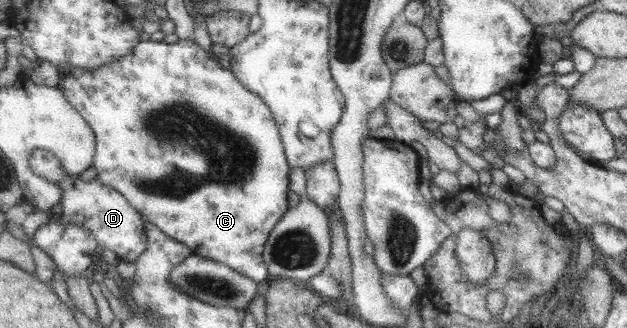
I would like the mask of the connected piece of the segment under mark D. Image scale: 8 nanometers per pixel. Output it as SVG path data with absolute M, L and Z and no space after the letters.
M35 149L30 156L30 165L37 175L52 182L59 182L64 192L61 216L73 224L91 230L102 248L110 249L121 259L133 262L147 251L148 234L145 231L147 219L119 191L109 185L103 185L96 178L84 181L80 175L69 175L62 167L62 162L47 149Z

